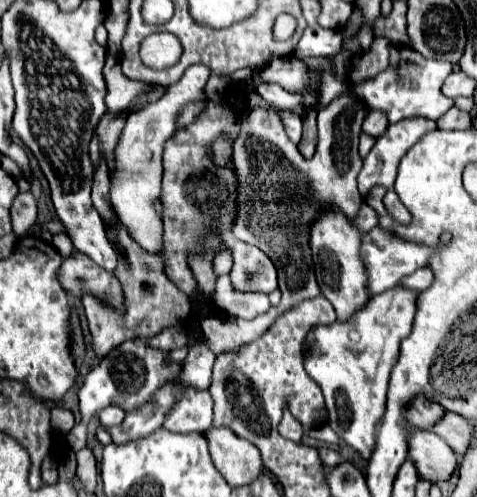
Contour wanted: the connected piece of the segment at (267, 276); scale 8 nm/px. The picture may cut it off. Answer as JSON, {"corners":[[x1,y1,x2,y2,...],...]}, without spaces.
{"corners":[[236,241,232,245,232,269,230,281,236,291,252,291,252,293,272,293,278,289,276,267,270,257,262,253,258,247,244,245]]}

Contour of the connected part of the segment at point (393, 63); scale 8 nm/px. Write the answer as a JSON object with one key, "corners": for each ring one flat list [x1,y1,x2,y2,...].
{"corners":[[394,45,390,49,390,65,386,71,378,73,376,77,364,79,360,83,352,83,352,93,360,99,364,99,370,109,384,111,388,117,388,123,396,123,400,119,409,117,426,117,426,119,438,119,452,107,452,99,448,99,442,93,442,83,452,72,452,64,447,61,432,61,424,59,420,53,410,51,410,47]]}

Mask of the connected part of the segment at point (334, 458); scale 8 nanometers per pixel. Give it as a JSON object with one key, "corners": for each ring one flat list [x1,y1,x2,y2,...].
{"corners":[[318,447,318,455,320,455,324,467,332,467,332,465,338,465,342,461,338,451,334,451,332,447]]}

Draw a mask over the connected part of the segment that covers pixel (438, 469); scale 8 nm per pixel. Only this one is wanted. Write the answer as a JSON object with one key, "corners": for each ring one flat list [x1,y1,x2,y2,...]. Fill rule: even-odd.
{"corners":[[412,429,408,439,408,457,416,465,418,475,426,481,448,481,458,459,456,453,428,429]]}

